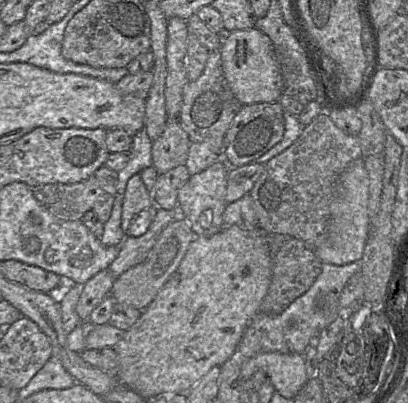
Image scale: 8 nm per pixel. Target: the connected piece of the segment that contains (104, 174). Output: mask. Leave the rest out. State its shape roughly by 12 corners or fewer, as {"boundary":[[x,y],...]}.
{"boundary":[[102,166],[87,179],[33,187],[61,220],[93,211],[105,223],[118,173]]}

